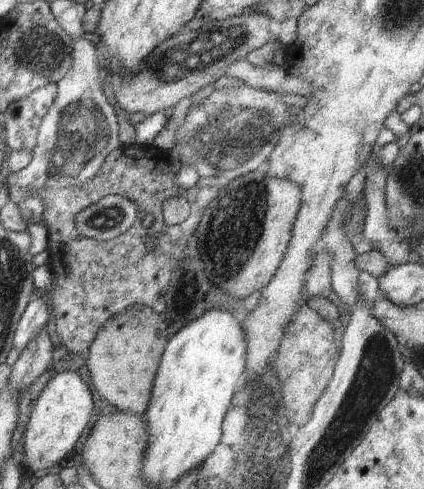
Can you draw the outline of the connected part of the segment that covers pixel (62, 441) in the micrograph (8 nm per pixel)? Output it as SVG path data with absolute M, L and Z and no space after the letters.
M66 370L57 373L48 381L48 385L33 404L23 444L19 447L25 455L28 472L46 468L52 470L52 467L58 464L68 463L69 455L73 453L72 449L76 447L86 427L90 425L93 413L94 395L79 372Z

